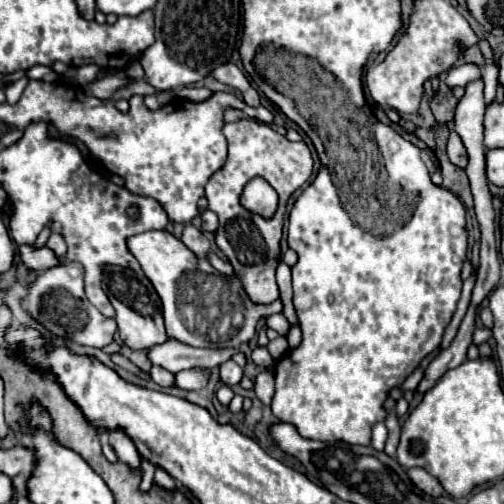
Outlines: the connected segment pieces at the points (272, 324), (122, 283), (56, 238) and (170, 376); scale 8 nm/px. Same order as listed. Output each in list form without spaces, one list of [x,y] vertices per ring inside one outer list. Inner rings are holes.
[[[282,313],[270,315],[270,317],[266,319],[266,323],[268,323],[268,327],[270,327],[270,329],[278,331],[278,335],[280,335],[280,337],[286,337],[286,331],[290,329],[290,325],[288,325],[288,321],[286,321],[286,317],[284,317]]]
[[[108,267],[102,277],[102,289],[116,309],[116,323],[118,323],[120,337],[130,349],[148,349],[168,339],[164,329],[164,319],[162,319],[160,297],[146,275],[124,267]]]
[[[52,233],[52,235],[50,235],[48,245],[50,245],[52,251],[56,251],[56,255],[58,255],[60,259],[64,259],[64,255],[66,255],[66,241],[64,241],[58,233]]]
[[[152,365],[150,377],[152,377],[152,381],[158,383],[160,387],[174,387],[174,373],[168,373],[166,369],[160,369],[158,365]]]

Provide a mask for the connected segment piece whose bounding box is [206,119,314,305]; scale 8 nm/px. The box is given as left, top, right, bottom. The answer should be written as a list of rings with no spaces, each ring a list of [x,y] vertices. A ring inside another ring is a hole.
[[[254,119],[226,123],[222,133],[228,139],[228,159],[226,165],[220,171],[216,171],[206,183],[208,209],[214,211],[220,219],[220,227],[216,231],[216,245],[228,257],[230,265],[234,267],[234,277],[244,285],[244,291],[250,297],[250,301],[256,305],[270,305],[278,299],[274,271],[280,261],[280,239],[286,201],[298,187],[302,187],[308,181],[308,177],[312,175],[314,161],[310,149],[302,141],[292,143],[286,137],[272,131],[268,125],[258,123]],[[254,177],[264,177],[280,195],[280,205],[272,219],[252,215],[238,203],[244,185]]]

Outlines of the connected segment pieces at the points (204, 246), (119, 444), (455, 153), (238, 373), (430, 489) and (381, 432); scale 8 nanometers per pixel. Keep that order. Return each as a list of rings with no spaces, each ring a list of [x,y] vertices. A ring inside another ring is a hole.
[[[186,225],[182,231],[182,243],[194,251],[196,257],[206,257],[206,253],[210,251],[210,241],[204,237],[204,233],[200,229],[196,229],[194,225]]]
[[[116,429],[116,431],[108,431],[106,435],[108,435],[108,443],[110,443],[110,447],[112,447],[114,453],[118,455],[118,461],[126,463],[130,469],[142,471],[142,467],[140,467],[142,457],[140,457],[140,453],[136,451],[132,439],[130,439],[128,435],[124,435],[120,429]]]
[[[448,123],[450,127],[450,141],[448,141],[448,159],[452,165],[464,169],[466,163],[468,163],[468,157],[466,157],[466,149],[458,137],[458,133],[454,131],[454,123]]]
[[[226,361],[220,365],[220,379],[224,385],[238,385],[242,379],[242,367],[236,361]]]
[[[414,467],[414,469],[408,469],[406,473],[408,473],[410,481],[412,481],[420,491],[428,493],[430,497],[440,497],[440,495],[444,493],[444,489],[440,487],[440,483],[438,483],[432,475],[428,475],[424,469]]]
[[[376,423],[376,425],[374,425],[374,433],[372,433],[372,447],[374,447],[376,451],[384,451],[386,437],[388,437],[386,425],[384,425],[384,423]]]

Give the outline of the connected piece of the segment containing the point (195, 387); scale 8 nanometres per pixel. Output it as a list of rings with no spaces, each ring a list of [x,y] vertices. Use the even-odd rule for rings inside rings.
[[[188,369],[188,371],[180,371],[176,375],[176,383],[180,389],[186,389],[186,391],[200,391],[208,385],[210,381],[210,369]]]

